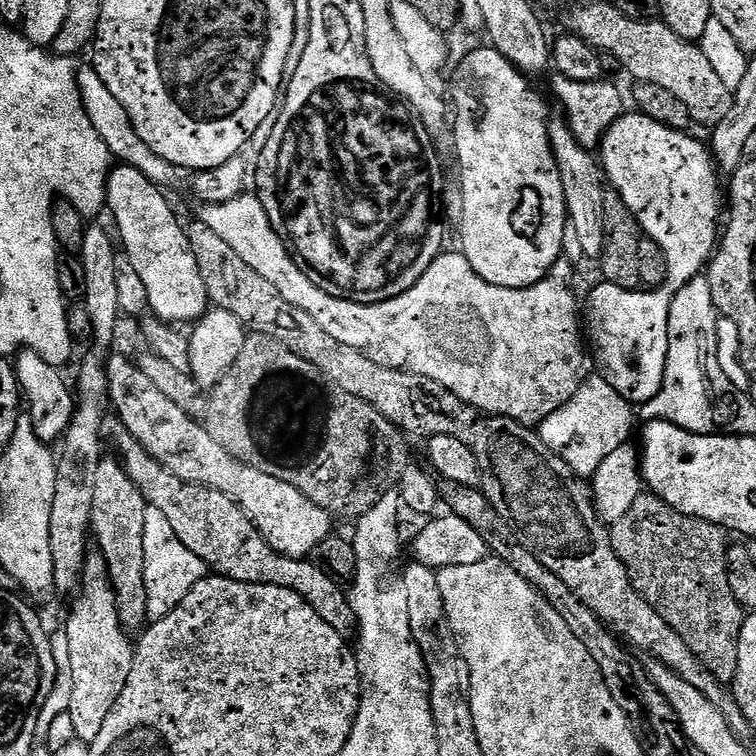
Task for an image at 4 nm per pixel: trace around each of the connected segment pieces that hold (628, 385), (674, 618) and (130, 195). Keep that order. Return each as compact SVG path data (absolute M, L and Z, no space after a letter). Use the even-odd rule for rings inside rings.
M631 114L632 116L617 115L616 119L607 125L608 133L604 136L604 145L598 151L599 159L602 161L602 171L606 177L607 183L612 188L615 195L626 205L628 211L636 217L636 223L640 225L640 231L647 239L653 240L659 248L664 252L664 273L660 281L660 285L651 290L641 291L639 294L632 294L629 300L611 300L608 296L592 296L588 301L582 304L582 328L586 333L586 344L590 349L590 360L596 363L595 371L598 375L610 382L610 386L614 386L614 390L618 390L618 394L623 400L628 401L633 406L639 406L650 402L650 398L654 398L654 394L658 394L658 390L662 390L662 378L666 366L666 354L668 353L668 314L670 306L674 302L674 298L678 294L678 290L682 290L682 286L686 286L696 276L701 275L707 269L717 247L718 247L718 225L722 220L722 208L720 212L720 184L716 181L718 177L718 169L713 161L712 154L707 143L704 144L700 140L695 140L692 136L687 136L687 131L678 128L667 128L658 122L654 122L648 116L639 114Z
M641 494L626 515L611 525L610 532L612 549L620 559L620 564L626 566L632 589L675 630L686 646L690 646L700 665L717 682L724 686L731 685L736 679L736 639L740 637L746 612L728 585L726 565L730 560L729 533L716 524L676 512L651 494Z
M120 164L108 173L106 208L116 219L123 255L132 263L145 287L151 315L169 326L191 325L209 311L210 301L191 243L186 236L184 238L167 198L160 192L163 191L158 185L147 180L141 172L129 164Z

